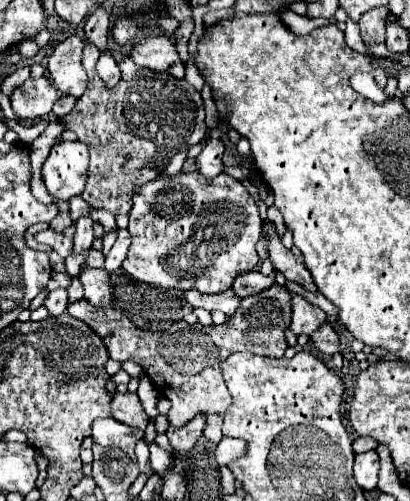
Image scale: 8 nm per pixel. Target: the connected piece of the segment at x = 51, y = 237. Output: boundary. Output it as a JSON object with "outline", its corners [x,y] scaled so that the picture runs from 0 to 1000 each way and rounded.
{"outline":[[[124,455],[95,463],[95,467],[85,471],[85,479],[90,479],[95,487],[124,491],[149,515],[163,515],[163,511],[173,507],[173,495],[178,495],[178,479],[173,479],[173,475],[154,471],[149,463],[134,463],[134,459],[124,459]]]}

